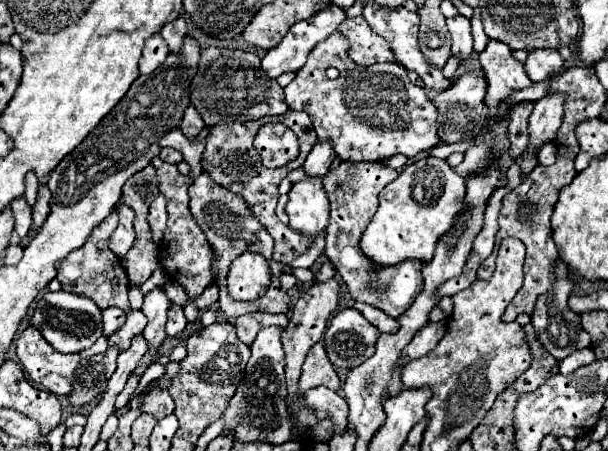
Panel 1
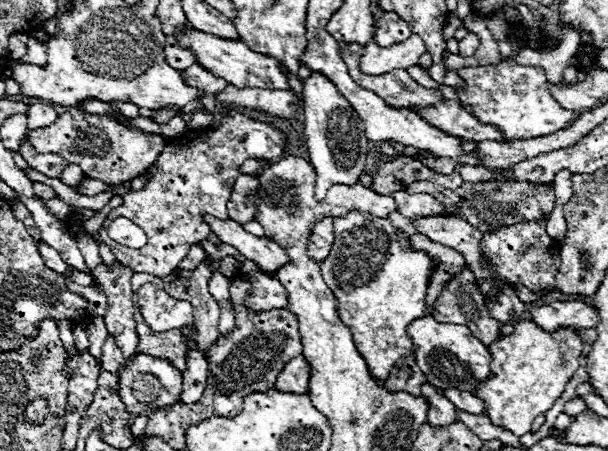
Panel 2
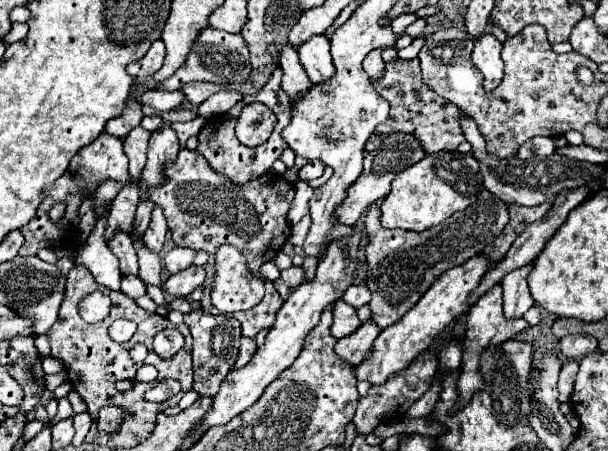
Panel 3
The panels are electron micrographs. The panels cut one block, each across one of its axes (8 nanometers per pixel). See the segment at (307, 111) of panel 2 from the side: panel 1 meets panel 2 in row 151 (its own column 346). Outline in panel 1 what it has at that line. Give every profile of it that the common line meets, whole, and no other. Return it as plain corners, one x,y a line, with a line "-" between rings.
356,308
340,310
324,332
324,348
334,366
356,368
374,352
380,332

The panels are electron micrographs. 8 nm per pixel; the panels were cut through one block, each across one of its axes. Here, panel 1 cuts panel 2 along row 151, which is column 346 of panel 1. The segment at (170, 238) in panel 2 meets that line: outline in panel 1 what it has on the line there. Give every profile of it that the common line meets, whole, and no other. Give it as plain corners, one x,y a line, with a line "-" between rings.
340,164
334,172
324,176
324,190
330,198
330,224
326,228
326,250
324,254
340,272
346,282
350,296
358,302
366,302
374,308
384,310
388,316
398,318
408,310
420,290
420,266
418,260
404,260
394,266
374,264
362,250
360,238
364,228
378,208
378,194
386,184
398,178
398,172
376,164

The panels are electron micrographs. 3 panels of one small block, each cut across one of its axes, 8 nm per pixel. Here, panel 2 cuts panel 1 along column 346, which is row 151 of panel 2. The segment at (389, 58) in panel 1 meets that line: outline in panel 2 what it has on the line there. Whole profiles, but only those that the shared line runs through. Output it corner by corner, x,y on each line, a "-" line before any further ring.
28,136
24,138
24,144
20,144
20,154
28,162
30,168
34,168
50,178
60,178
62,170
68,166
68,160
64,160
60,154
36,152
36,148
32,148
32,142

